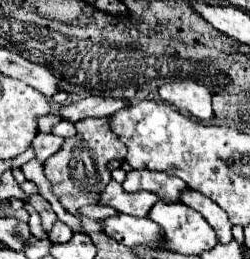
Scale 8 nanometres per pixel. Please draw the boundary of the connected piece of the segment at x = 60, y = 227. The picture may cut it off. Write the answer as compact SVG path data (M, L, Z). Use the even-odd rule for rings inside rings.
M58 220L58 222L52 226L48 238L50 238L50 242L68 242L68 240L72 238L72 230L70 230L64 222Z

